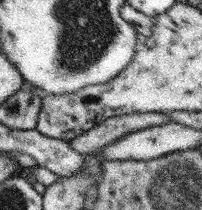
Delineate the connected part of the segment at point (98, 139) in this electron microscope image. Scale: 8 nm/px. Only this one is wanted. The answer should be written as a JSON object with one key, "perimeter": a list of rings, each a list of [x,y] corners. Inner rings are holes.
{"perimeter":[[[135,113],[113,117],[73,138],[69,143],[78,154],[85,158],[87,155],[100,151],[105,144],[116,142],[121,136],[166,123],[172,123],[172,119],[162,113]]]}

